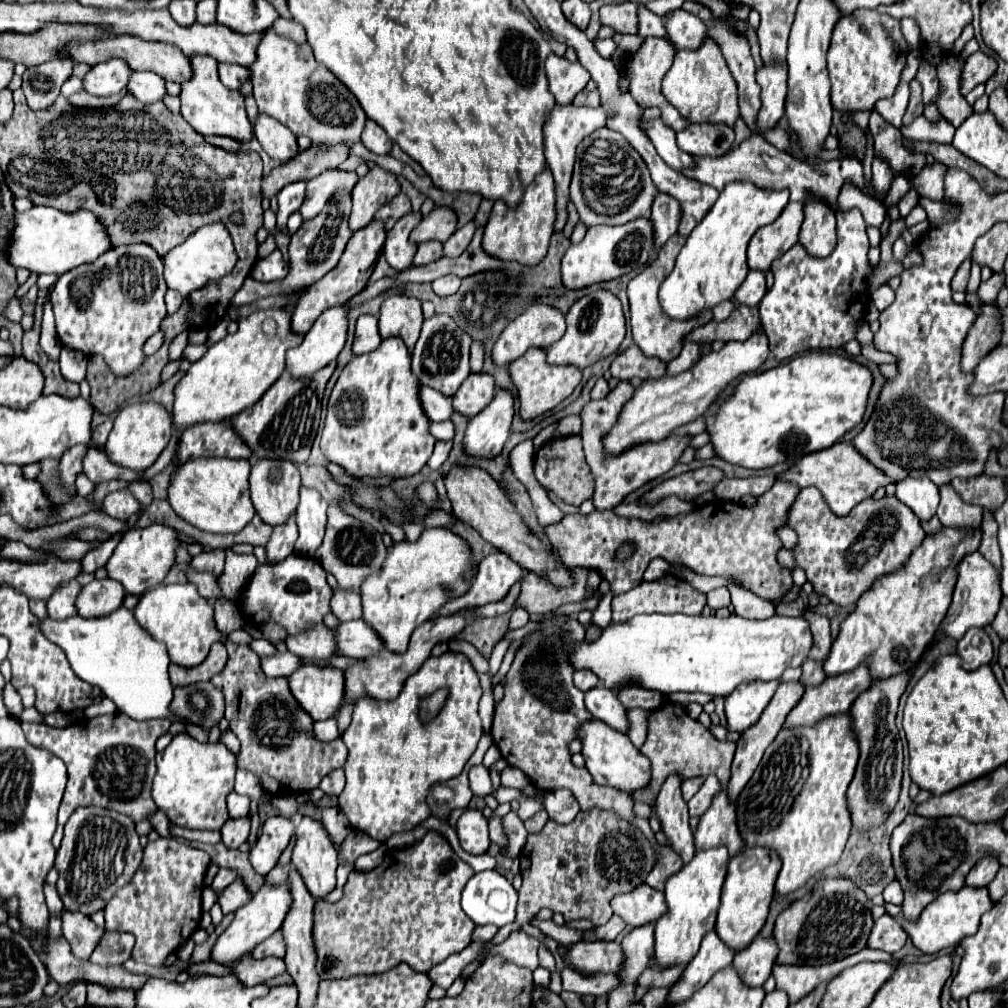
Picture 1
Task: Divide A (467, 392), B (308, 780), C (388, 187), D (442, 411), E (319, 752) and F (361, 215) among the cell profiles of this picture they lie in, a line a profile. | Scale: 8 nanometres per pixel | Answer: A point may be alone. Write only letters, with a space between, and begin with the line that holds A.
A
B E
C F
D

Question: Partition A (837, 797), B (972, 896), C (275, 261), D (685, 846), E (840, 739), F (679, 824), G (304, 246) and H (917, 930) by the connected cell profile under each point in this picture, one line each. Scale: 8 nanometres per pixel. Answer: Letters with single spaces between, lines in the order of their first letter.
A E
B H
C
D F
G

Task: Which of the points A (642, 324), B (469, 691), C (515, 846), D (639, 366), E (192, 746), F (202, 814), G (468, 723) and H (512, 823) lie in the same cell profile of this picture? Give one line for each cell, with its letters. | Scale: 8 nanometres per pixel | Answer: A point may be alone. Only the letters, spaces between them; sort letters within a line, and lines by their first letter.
A
B G
C H
D
E F

